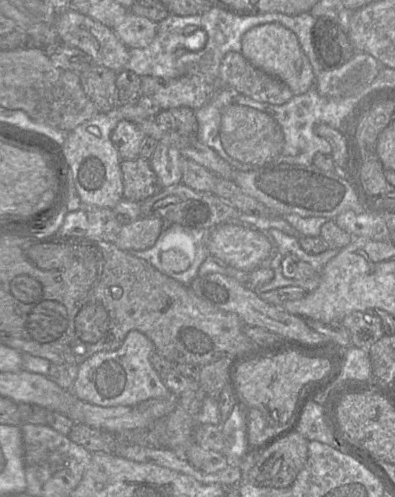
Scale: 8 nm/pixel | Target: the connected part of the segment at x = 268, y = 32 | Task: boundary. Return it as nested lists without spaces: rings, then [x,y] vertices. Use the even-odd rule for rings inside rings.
[[[265,23],[246,31],[241,39],[243,56],[257,69],[284,82],[293,95],[303,94],[315,86],[315,74],[297,36],[280,23]]]

